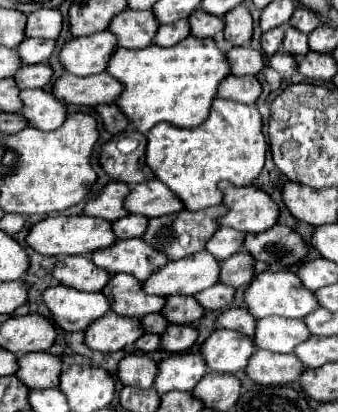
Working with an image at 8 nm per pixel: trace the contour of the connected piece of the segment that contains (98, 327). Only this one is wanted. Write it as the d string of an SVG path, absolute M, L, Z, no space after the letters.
M113 310L95 320L85 332L85 344L91 350L115 352L137 342L145 334L139 318L119 316Z

